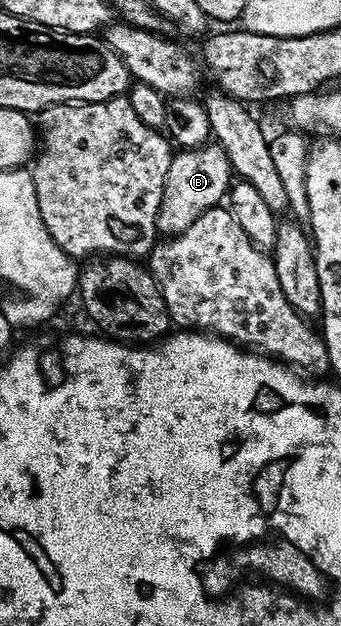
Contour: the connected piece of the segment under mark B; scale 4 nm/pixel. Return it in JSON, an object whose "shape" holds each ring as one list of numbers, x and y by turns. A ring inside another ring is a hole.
{"shape":[[218,145,177,150,170,161,170,169,166,169,162,201,158,205,156,218,157,232,161,236,171,237,190,229,202,213,217,206,227,196,233,175,226,153]]}

